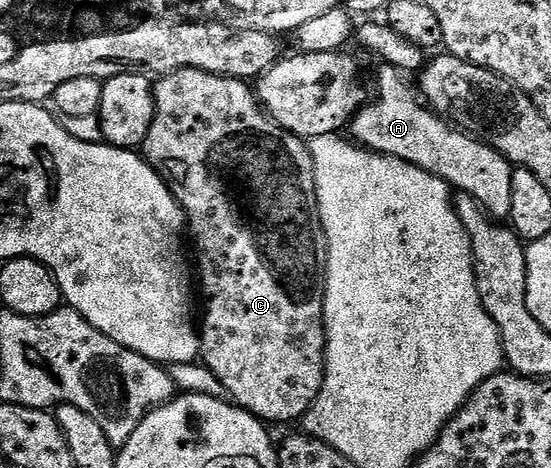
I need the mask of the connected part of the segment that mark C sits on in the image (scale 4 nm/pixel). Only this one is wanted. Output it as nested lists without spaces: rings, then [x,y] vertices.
[[[179,69],[159,78],[152,94],[156,110],[142,146],[142,156],[168,185],[168,190],[180,204],[190,226],[191,244],[192,241],[196,244],[194,265],[195,268],[196,265],[200,268],[200,289],[204,292],[205,303],[208,304],[204,326],[201,324],[198,329],[202,363],[212,372],[214,379],[235,404],[261,421],[299,422],[314,403],[324,382],[324,272],[328,266],[328,243],[324,239],[324,229],[320,226],[316,181],[312,178],[312,156],[308,154],[307,144],[285,131],[264,112],[256,99],[253,86],[244,79],[218,77],[197,69]]]

